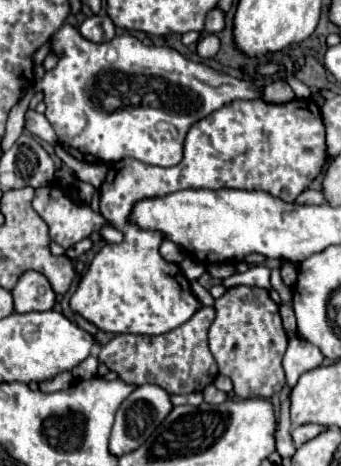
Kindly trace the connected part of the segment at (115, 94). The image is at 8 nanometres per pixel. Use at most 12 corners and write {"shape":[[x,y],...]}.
{"shape":[[62,25],[36,85],[88,163],[172,167],[196,121],[262,87]]}

